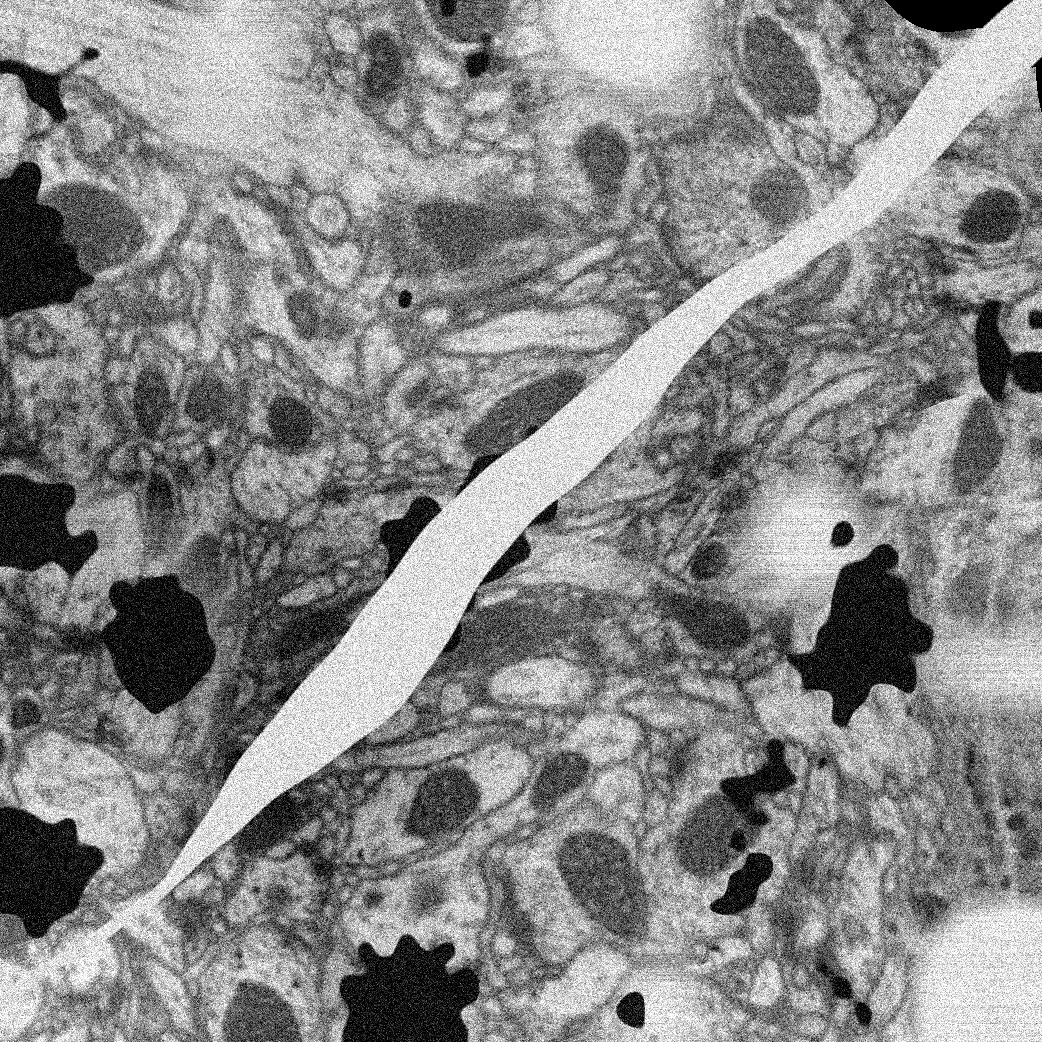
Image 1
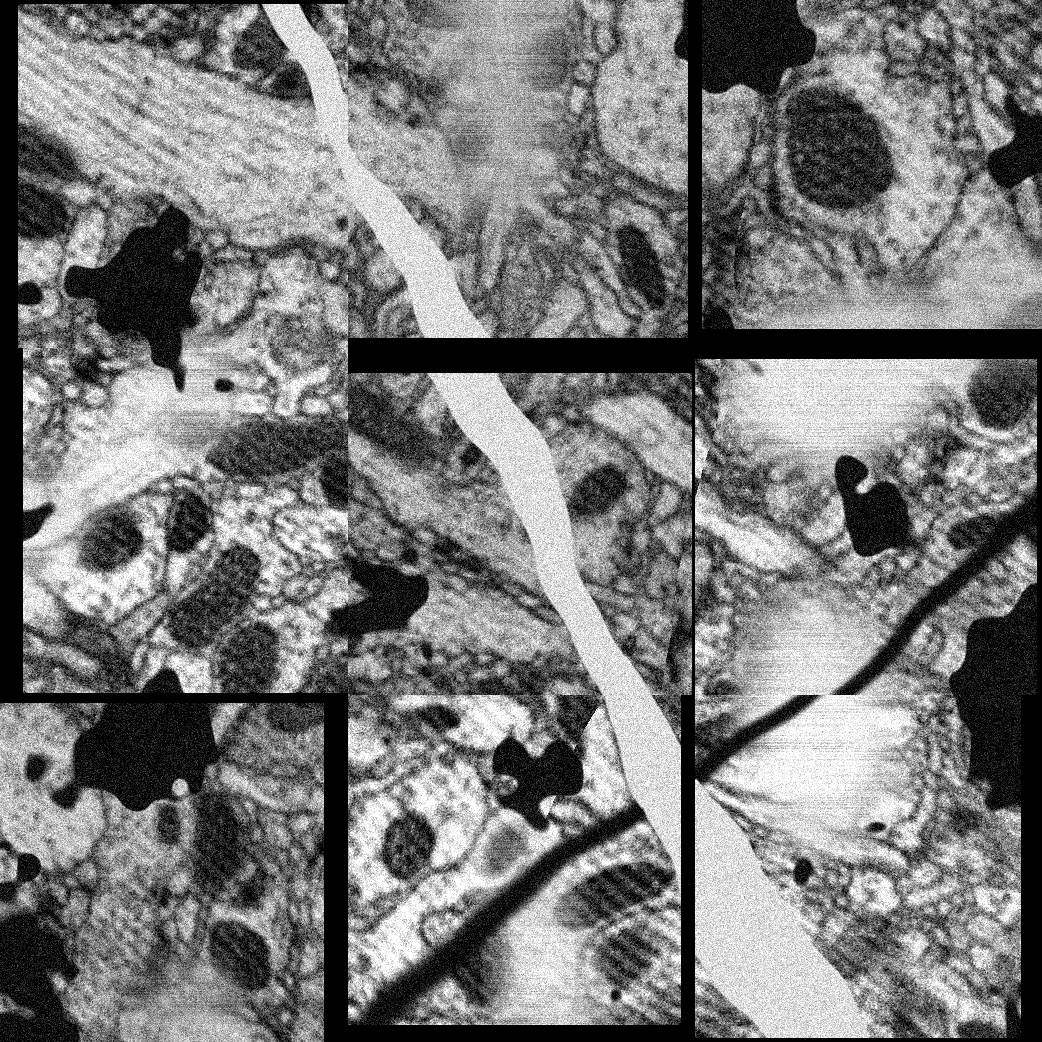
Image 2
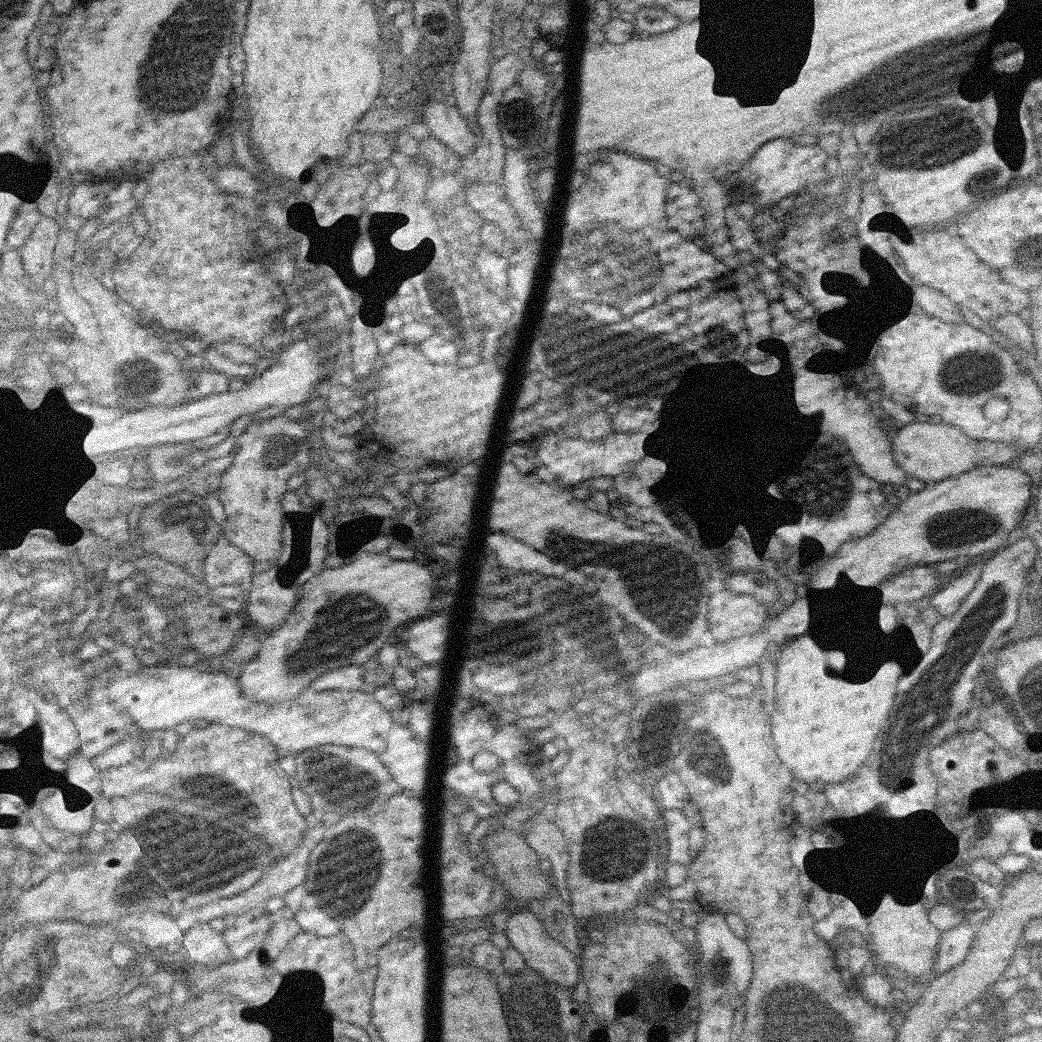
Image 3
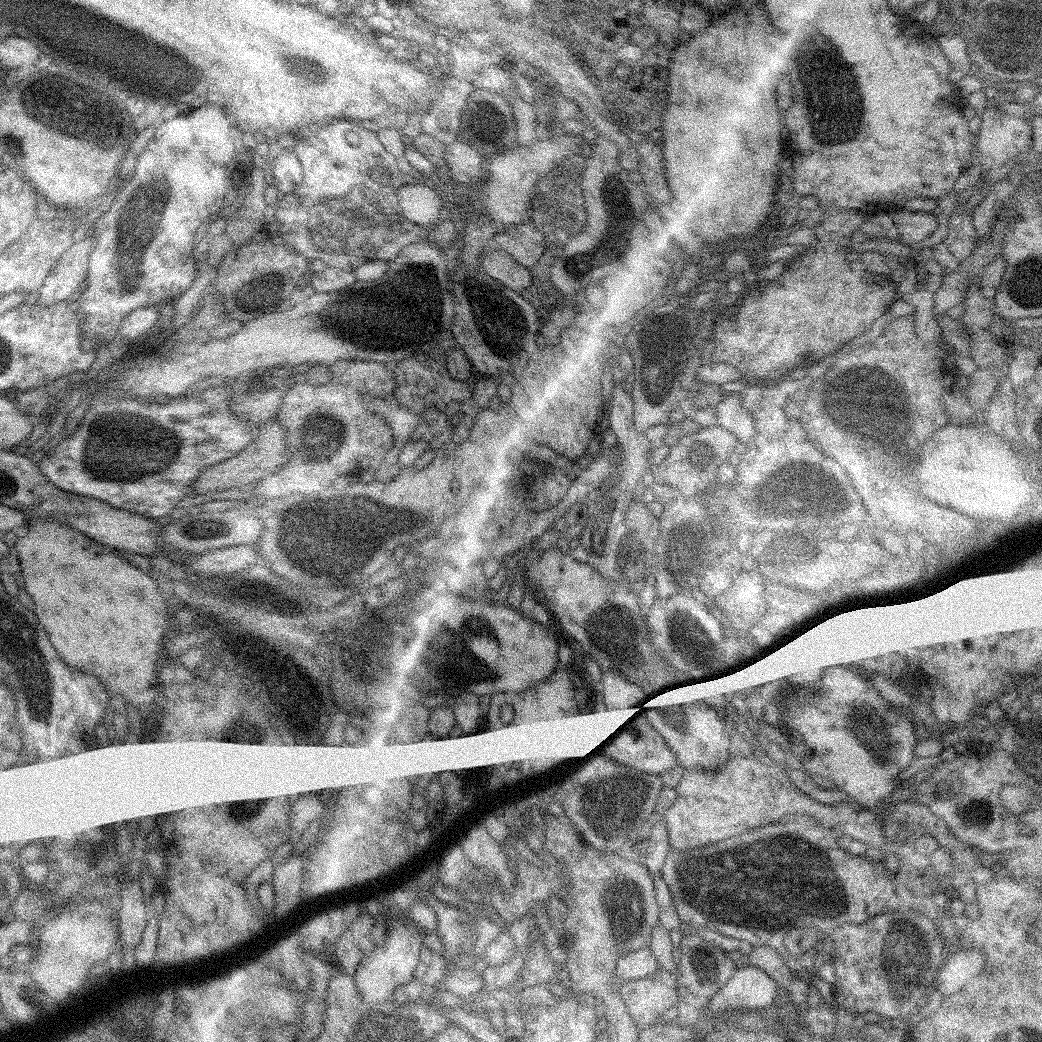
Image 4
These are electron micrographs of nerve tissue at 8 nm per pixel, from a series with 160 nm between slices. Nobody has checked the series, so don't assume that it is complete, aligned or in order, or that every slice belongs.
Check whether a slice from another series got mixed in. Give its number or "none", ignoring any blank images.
none

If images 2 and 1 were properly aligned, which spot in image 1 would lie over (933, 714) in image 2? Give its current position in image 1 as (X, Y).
(917, 577)

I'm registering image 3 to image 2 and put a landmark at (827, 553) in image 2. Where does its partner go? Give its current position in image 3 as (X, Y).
(123, 416)

